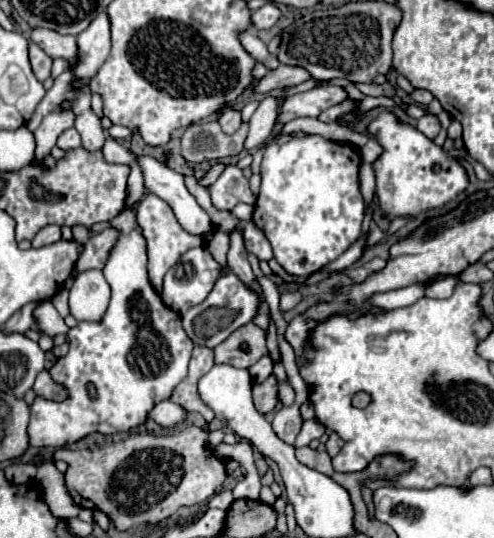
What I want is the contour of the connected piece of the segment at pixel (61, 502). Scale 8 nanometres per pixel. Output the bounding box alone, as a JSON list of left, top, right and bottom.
[36,462,80,518]

